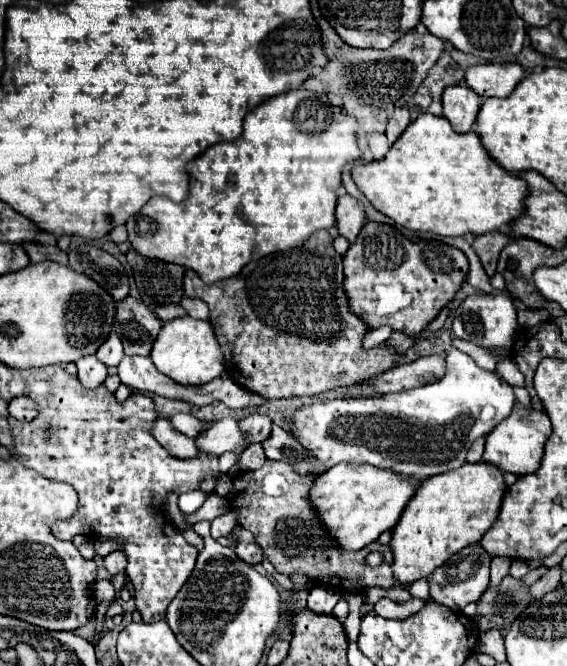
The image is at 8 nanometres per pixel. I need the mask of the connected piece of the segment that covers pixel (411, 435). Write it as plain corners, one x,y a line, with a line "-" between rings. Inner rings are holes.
451,349
447,353
447,365
449,371
443,379
407,389
401,393
387,393
377,397
351,397
351,399
331,399
331,401
319,401
305,405
295,411
291,421
291,435
303,445
309,457
315,457
315,463
301,461
293,465
295,473
299,475
313,475
313,473
325,473
337,463
349,463
349,465
361,465
371,463
377,469
391,469
393,473
399,473
401,477
415,477
417,481
423,481
431,475
441,475
453,469
459,469
465,463
465,455
469,451
469,445
477,439
487,435
497,423
501,423
505,417
509,417
515,401
513,387
505,383
501,377
497,377
493,371
485,371
475,365
475,361
457,351

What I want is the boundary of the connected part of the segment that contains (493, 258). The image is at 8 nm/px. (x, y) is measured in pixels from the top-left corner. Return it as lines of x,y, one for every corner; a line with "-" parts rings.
491,231
491,233
485,233
485,235
479,235
475,237
473,241
473,249
475,253
479,255
483,267
485,267
485,273
489,277
495,275
495,269
497,269
497,261
499,261
499,253
503,251
503,247
511,241
509,235
505,233
499,233
499,231

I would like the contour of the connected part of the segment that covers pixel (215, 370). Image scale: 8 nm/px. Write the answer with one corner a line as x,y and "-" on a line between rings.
189,315
163,323
153,349
151,361
159,373
181,385
205,385
223,373
223,353
209,321
199,321

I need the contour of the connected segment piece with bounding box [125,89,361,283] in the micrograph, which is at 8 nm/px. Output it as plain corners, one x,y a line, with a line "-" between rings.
303,89
275,95
257,105
247,113
239,139
217,143
187,165
189,195
185,201
173,203
162,196
152,197
139,215
153,221
129,219
125,223
133,249
149,259
189,267
205,283
215,283
237,275
253,259
291,249
301,245
311,233
333,227
341,169
361,157
351,119
333,113
333,109
325,95

